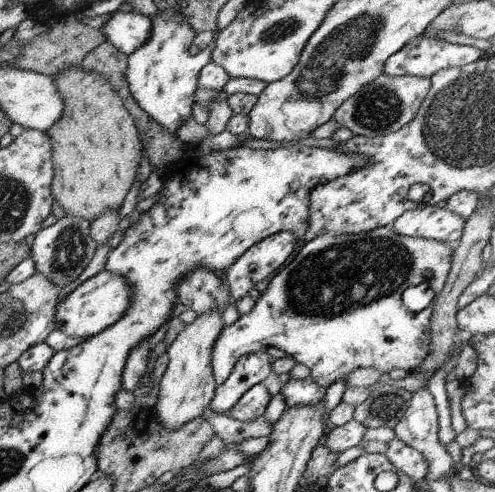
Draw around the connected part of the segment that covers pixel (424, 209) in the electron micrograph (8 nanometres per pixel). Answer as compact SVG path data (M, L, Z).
M421 205L405 211L393 223L397 235L420 237L455 245L462 235L464 219L449 209Z

